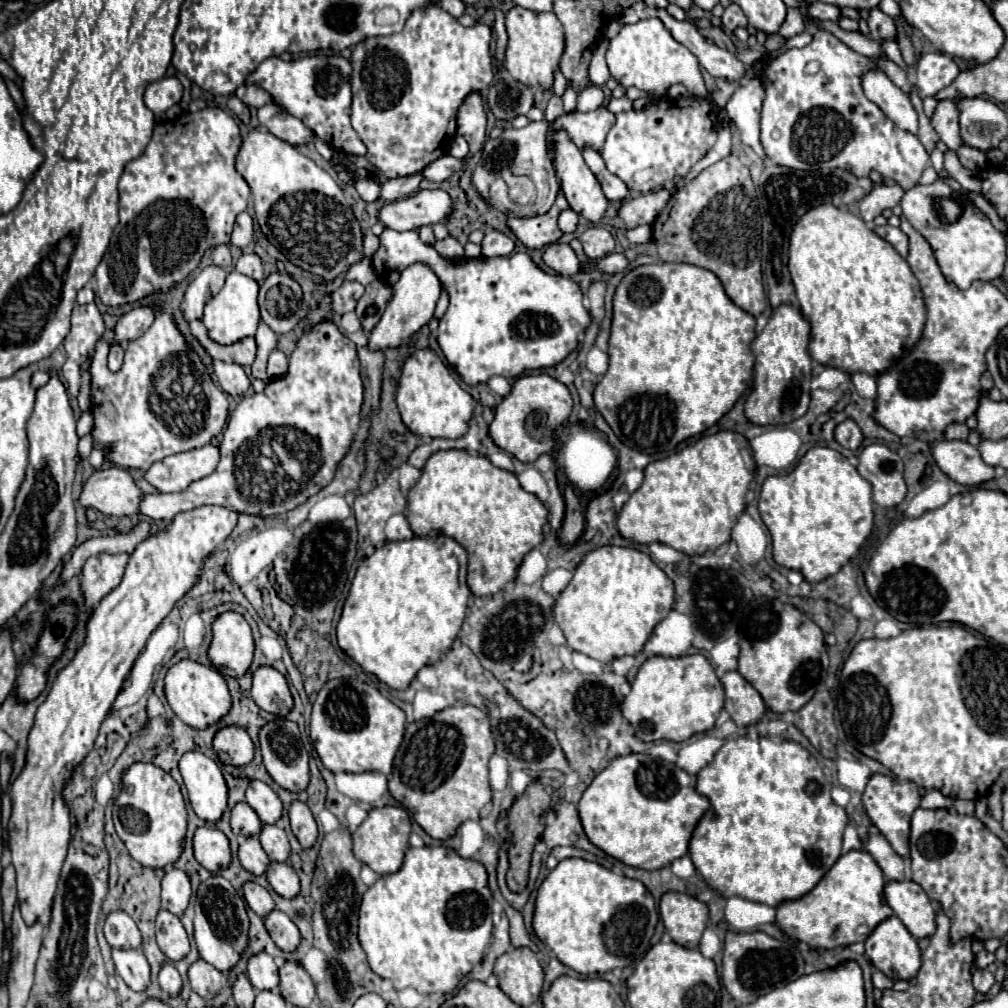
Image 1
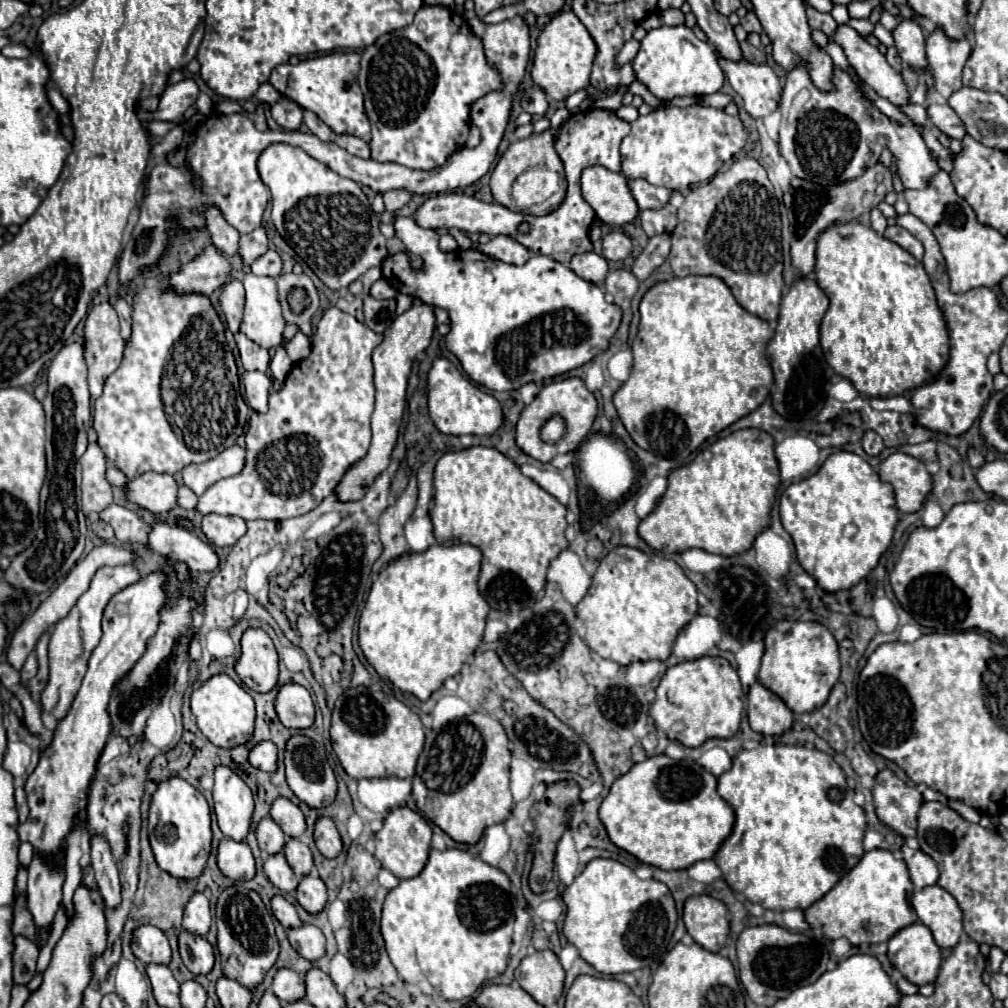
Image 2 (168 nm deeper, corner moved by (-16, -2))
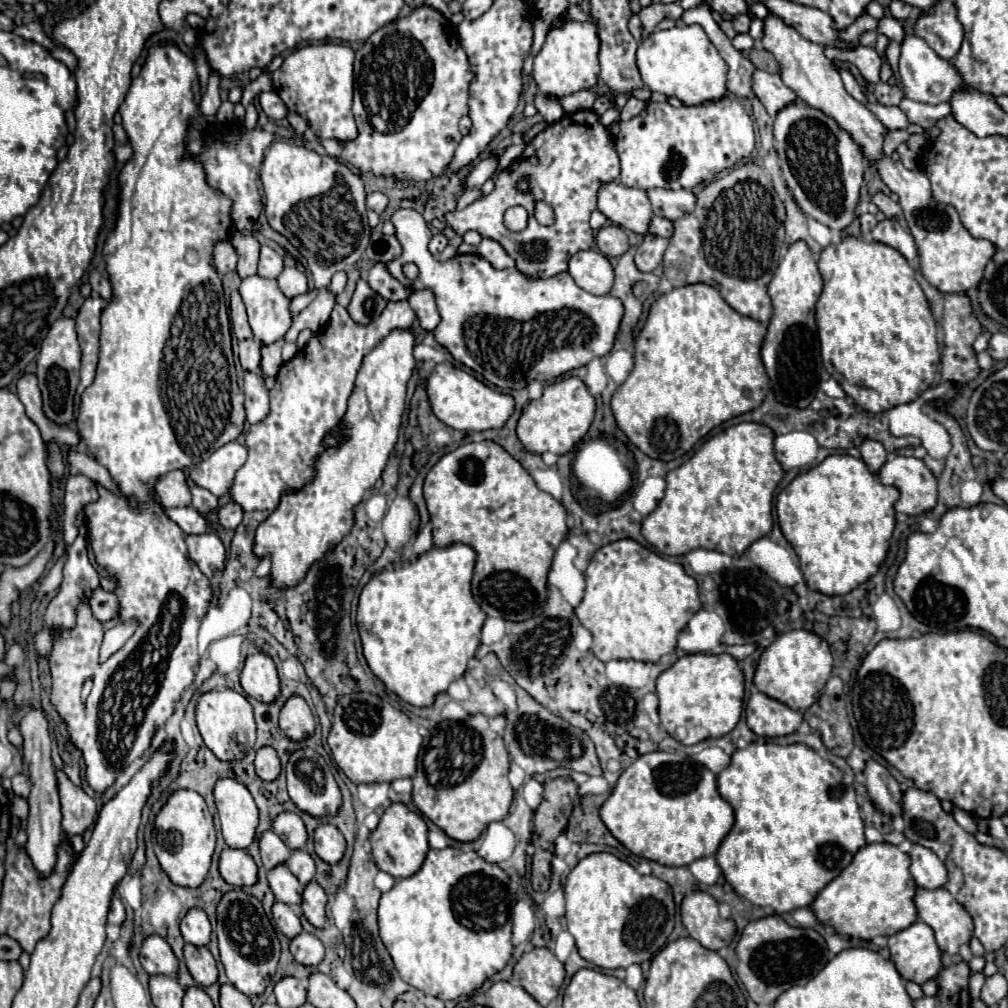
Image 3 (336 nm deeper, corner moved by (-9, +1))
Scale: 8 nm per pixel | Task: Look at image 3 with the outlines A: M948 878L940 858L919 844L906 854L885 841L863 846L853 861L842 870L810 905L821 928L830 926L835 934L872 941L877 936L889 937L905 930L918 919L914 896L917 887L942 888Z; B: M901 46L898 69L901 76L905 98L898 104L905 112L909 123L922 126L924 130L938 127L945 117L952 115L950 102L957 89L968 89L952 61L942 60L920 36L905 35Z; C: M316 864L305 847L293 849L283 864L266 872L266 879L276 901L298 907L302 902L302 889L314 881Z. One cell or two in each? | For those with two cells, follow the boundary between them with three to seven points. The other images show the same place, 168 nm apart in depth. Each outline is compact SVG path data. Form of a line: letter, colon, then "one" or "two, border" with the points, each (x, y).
A: two, border (908, 854), (908, 870), (918, 886)
B: two, border (905, 97), (926, 103), (939, 103), (943, 101), (947, 103)
C: two, border (284, 863), (293, 875), (302, 887)

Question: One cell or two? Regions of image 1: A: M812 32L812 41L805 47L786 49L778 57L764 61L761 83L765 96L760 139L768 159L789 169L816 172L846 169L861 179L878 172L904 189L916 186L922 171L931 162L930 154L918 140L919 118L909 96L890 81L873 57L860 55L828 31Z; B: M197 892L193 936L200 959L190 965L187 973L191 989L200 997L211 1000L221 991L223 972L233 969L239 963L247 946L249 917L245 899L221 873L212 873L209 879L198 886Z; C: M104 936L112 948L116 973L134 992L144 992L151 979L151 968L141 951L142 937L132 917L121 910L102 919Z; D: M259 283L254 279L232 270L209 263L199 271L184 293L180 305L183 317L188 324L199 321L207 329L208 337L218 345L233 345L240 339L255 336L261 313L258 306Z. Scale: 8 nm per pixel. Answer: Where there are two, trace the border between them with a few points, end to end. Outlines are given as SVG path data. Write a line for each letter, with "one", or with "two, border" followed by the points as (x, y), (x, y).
A: two, border (881, 69), (870, 69), (860, 79), (864, 95), (899, 129), (906, 130), (917, 136)
B: two, border (200, 958), (213, 964), (222, 972)
C: two, border (112, 948), (126, 948), (140, 948)
D: two, border (228, 272), (225, 276), (224, 284), (203, 305), (199, 320)

